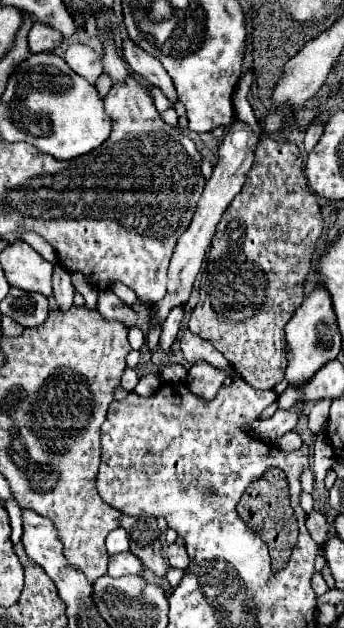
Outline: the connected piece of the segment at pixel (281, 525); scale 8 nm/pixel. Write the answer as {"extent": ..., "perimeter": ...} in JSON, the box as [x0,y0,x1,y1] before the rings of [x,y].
{"extent":[238,470,298,570],"perimeter":[[[270,470],[262,478],[252,482],[238,502],[238,514],[266,542],[266,546],[270,548],[272,568],[280,570],[288,562],[288,556],[298,538],[298,524],[296,524],[296,516],[290,508],[286,476],[282,476],[278,470]]]}

